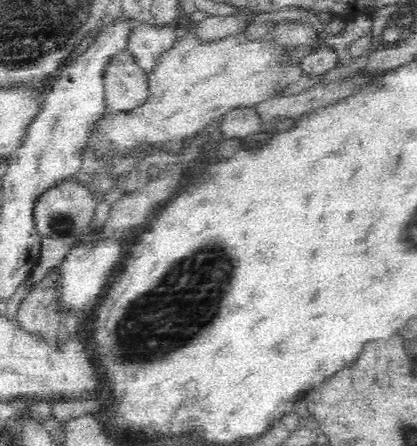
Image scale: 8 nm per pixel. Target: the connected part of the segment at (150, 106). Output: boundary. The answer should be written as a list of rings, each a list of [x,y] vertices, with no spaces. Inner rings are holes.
[[[244,31],[214,41],[203,41],[201,36],[195,33],[178,37],[176,43],[160,56],[159,62],[147,73],[149,77],[147,102],[131,111],[115,112],[115,116],[111,118],[103,116],[92,133],[87,147],[91,149],[95,159],[120,159],[131,154],[139,144],[153,144],[157,147],[156,151],[162,151],[160,149],[162,144],[169,140],[183,141],[195,137],[227,111],[237,107],[253,107],[262,100],[275,96],[277,90],[299,82],[304,72],[297,56],[291,56],[297,47],[297,44],[281,44],[279,40],[267,37],[267,34],[253,40]]]

